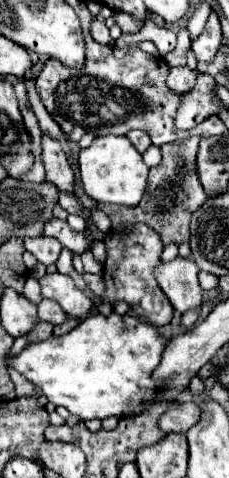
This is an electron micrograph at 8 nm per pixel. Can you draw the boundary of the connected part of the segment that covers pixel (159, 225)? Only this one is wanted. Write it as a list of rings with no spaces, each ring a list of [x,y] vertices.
[[[188,138],[188,140],[180,140],[180,142],[172,142],[172,144],[164,144],[162,150],[162,164],[150,170],[148,176],[148,188],[146,194],[142,198],[142,202],[138,206],[110,206],[110,204],[98,204],[100,210],[104,210],[110,220],[112,220],[112,228],[120,230],[120,228],[128,228],[130,224],[146,224],[150,228],[154,228],[160,236],[164,246],[168,246],[170,242],[182,244],[188,242],[190,238],[190,216],[194,210],[198,210],[204,202],[206,202],[206,192],[204,188],[198,184],[198,176],[196,176],[196,152],[198,152],[198,142],[200,138]]]

